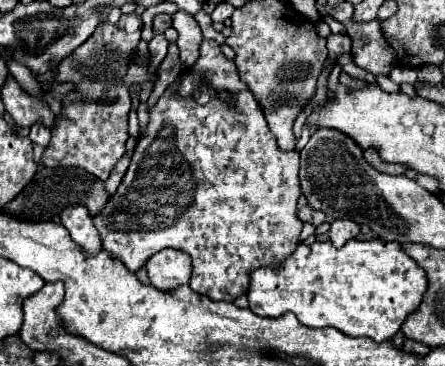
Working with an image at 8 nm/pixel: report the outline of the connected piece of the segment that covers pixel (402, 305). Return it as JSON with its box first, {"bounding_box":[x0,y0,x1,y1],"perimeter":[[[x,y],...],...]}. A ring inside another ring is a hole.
{"bounding_box":[249,239,427,341],"perimeter":[[[351,239],[343,247],[333,247],[331,241],[315,241],[313,245],[301,243],[293,255],[289,255],[281,265],[261,267],[249,273],[249,309],[261,317],[279,317],[283,313],[295,313],[297,319],[307,327],[335,327],[349,337],[371,337],[373,341],[391,339],[405,317],[417,309],[421,297],[427,289],[425,271],[403,253],[401,245],[383,239],[357,241]]]}

